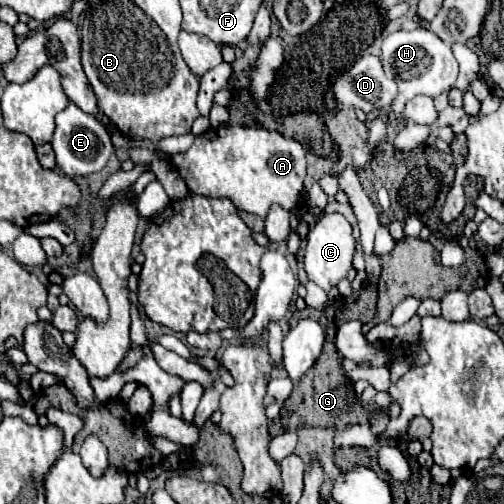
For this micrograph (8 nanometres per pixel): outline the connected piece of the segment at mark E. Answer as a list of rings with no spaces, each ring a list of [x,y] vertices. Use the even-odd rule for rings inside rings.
[[[70,102],[58,116],[56,116],[56,130],[52,138],[52,148],[56,154],[56,166],[68,176],[88,176],[94,172],[100,172],[108,158],[114,154],[114,146],[110,142],[110,136],[106,128],[100,124],[98,118],[82,112],[74,102]]]

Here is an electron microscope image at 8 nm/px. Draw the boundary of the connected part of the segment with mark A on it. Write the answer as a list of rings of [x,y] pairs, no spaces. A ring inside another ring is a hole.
[[[218,126],[210,128],[208,132],[196,136],[194,144],[182,154],[166,154],[172,160],[178,174],[188,184],[190,192],[208,196],[208,198],[228,198],[232,204],[244,212],[252,212],[256,216],[266,216],[272,204],[282,206],[284,210],[292,212],[300,198],[302,198],[302,182],[306,178],[306,150],[300,142],[292,138],[284,138],[278,132],[270,132],[266,128],[244,128],[244,126]]]

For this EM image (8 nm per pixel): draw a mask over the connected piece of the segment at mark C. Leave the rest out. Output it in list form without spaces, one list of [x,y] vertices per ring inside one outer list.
[[[326,214],[320,222],[316,222],[316,226],[308,234],[306,254],[302,260],[308,280],[328,292],[342,278],[346,278],[348,270],[352,268],[352,254],[354,254],[354,238],[352,238],[350,224],[342,214]]]

